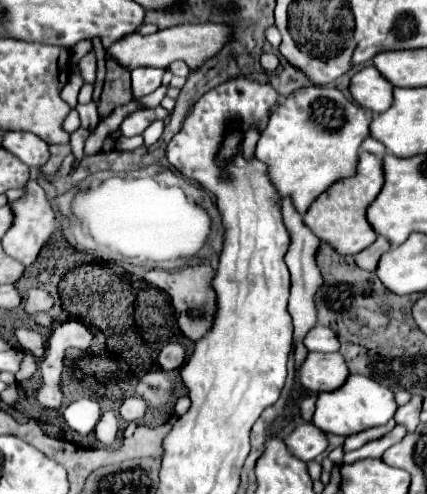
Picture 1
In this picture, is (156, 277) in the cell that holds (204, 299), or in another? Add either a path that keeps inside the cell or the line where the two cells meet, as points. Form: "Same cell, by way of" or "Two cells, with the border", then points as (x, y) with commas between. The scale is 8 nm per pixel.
Same cell, by way of (181, 281)

